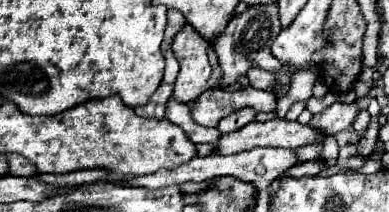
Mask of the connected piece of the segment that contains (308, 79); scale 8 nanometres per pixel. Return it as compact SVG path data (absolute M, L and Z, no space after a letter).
M299 70L299 72L291 74L288 93L277 100L276 112L279 118L284 119L291 104L295 104L297 100L311 98L311 88L315 84L315 78L317 78L317 74L313 70Z

